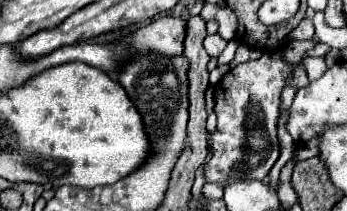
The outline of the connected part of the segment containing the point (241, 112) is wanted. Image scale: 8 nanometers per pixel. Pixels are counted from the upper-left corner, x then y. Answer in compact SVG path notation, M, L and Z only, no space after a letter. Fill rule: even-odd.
M265 53L257 61L247 61L233 67L215 85L215 115L217 131L211 133L213 157L205 165L207 183L219 183L223 187L245 181L263 179L273 163L279 159L279 139L277 139L277 115L281 105L281 91L291 75L291 67L283 63L279 53Z

